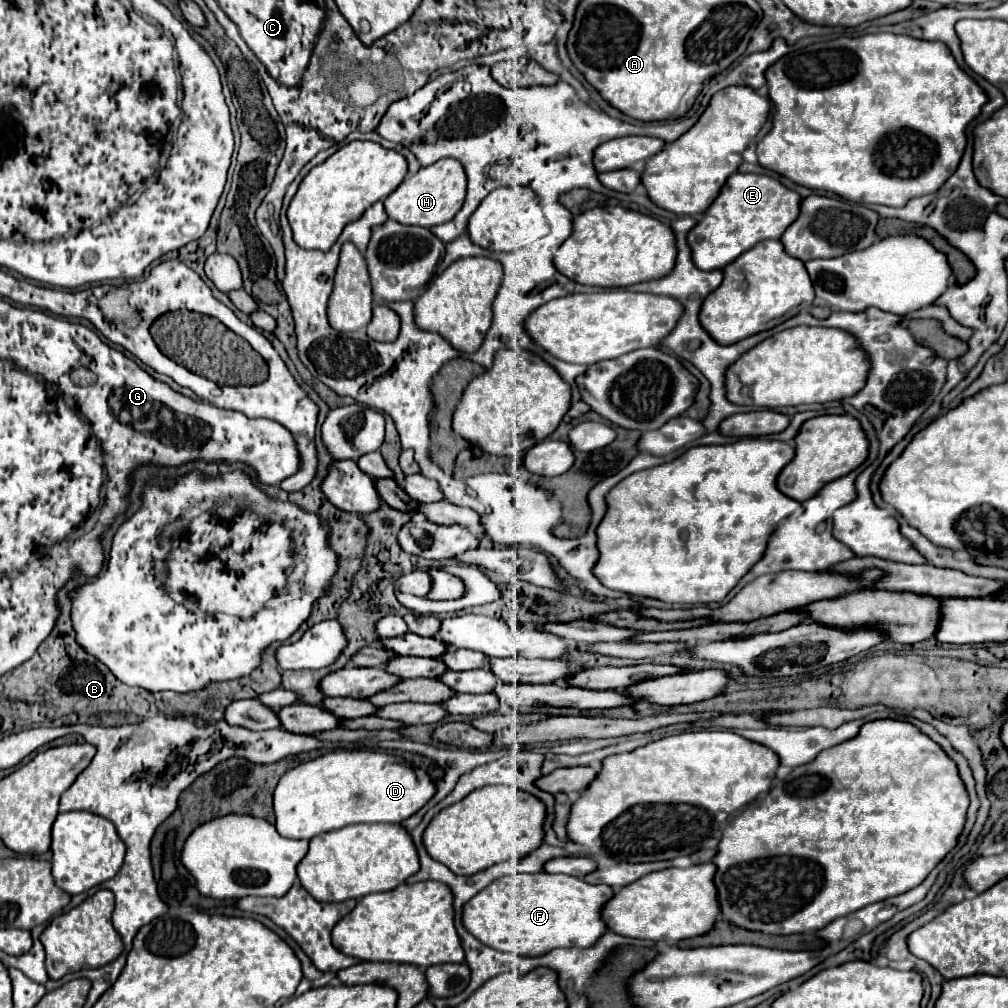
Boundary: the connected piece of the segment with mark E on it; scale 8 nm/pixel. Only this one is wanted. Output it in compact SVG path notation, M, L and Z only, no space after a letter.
M734 173L732 177L728 177L704 217L688 231L692 261L702 271L724 269L756 243L766 239L778 239L786 231L786 227L798 217L798 211L800 195L786 189L780 181L768 175Z

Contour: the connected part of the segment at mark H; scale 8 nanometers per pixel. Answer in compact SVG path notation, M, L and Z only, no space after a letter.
M440 159L428 167L420 167L412 177L404 179L394 193L384 199L384 209L390 219L402 225L434 227L450 221L462 207L466 197L466 173L456 159Z

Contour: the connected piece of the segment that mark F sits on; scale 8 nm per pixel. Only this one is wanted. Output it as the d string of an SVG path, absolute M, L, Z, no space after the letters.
M544 871L534 875L512 873L496 879L492 885L476 893L476 897L472 897L468 903L464 903L462 925L484 945L526 957L542 955L556 947L592 947L598 941L598 937L606 931L606 925L600 917L600 909L612 895L614 891L608 889L608 885L590 885L570 875L550 875Z

